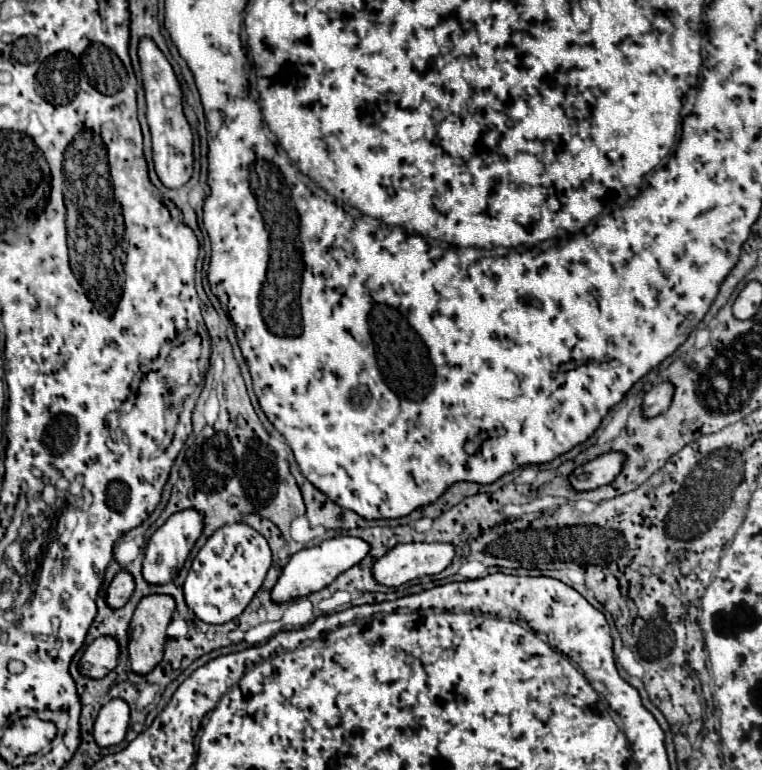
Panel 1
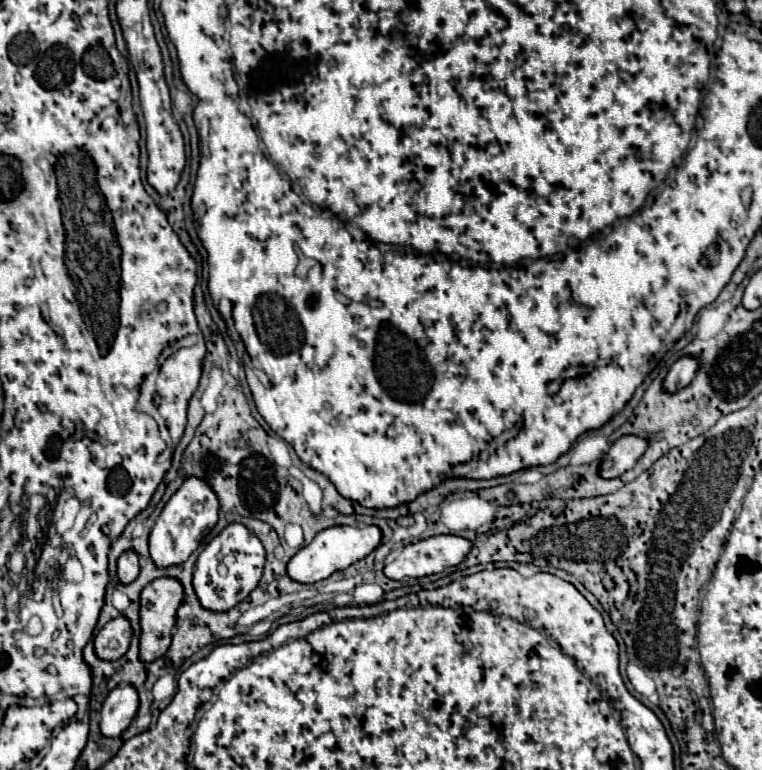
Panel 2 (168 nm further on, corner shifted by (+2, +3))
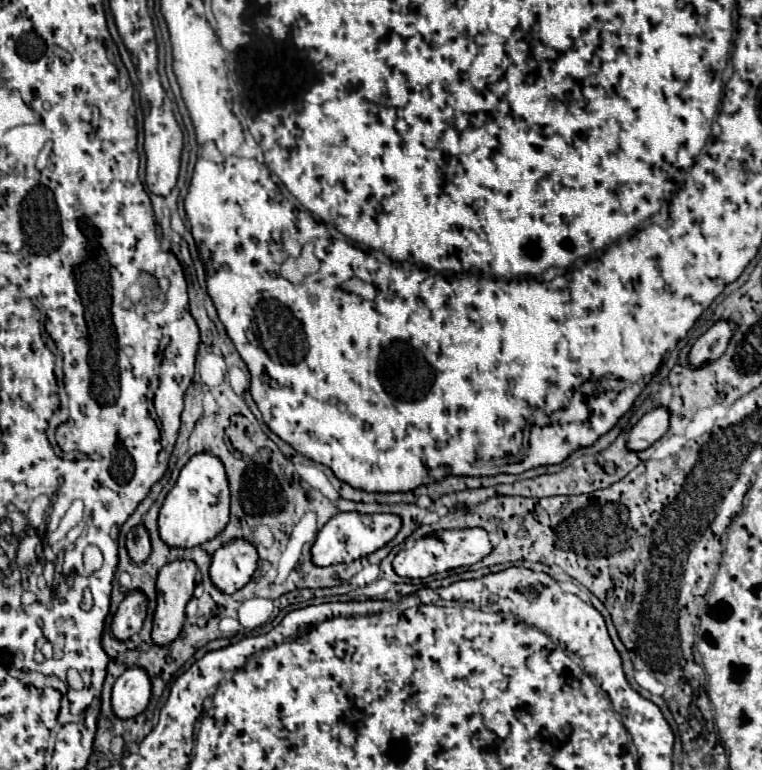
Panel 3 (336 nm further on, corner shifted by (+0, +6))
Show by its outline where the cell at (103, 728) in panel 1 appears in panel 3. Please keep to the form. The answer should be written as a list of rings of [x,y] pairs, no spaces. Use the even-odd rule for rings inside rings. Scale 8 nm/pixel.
[[[141,668],[125,670],[125,674],[121,674],[121,678],[117,678],[113,686],[111,694],[113,714],[121,720],[133,718],[147,708],[149,696],[151,696],[151,682],[145,670]]]

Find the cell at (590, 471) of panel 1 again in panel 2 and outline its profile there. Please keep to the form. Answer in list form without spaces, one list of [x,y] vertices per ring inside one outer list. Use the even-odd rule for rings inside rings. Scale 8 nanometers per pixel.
[[[623,435],[619,437],[607,451],[607,455],[601,461],[601,477],[613,479],[623,475],[627,469],[631,469],[639,457],[647,451],[647,439],[635,437],[635,435]]]

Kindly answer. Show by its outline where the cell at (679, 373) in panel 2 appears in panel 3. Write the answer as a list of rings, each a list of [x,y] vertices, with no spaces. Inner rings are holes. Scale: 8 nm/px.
[[[715,322],[703,336],[697,338],[689,352],[689,368],[701,368],[705,364],[715,362],[723,352],[733,334],[733,324]]]

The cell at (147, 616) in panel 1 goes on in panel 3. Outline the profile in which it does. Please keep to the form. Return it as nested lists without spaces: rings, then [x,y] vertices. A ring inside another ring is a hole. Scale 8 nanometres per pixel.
[[[185,560],[169,562],[159,570],[157,608],[153,614],[153,632],[151,632],[151,638],[157,646],[167,646],[179,636],[179,632],[183,628],[183,620],[185,620],[185,606],[191,600],[196,586],[195,574],[197,574],[197,566],[193,566],[193,562],[185,562]]]

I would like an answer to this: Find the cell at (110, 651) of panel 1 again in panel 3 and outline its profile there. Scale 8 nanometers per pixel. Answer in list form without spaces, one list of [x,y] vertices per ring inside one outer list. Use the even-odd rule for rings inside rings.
[[[129,592],[113,616],[111,622],[113,638],[119,642],[127,642],[131,636],[135,636],[141,630],[145,616],[147,616],[145,596],[137,592]]]

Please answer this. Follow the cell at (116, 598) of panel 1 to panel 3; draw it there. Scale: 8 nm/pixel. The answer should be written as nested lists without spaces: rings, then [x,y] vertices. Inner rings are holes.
[[[135,526],[127,534],[127,552],[129,552],[129,558],[135,564],[145,562],[145,558],[149,556],[151,542],[149,542],[149,534],[145,534],[145,528],[143,526]]]

